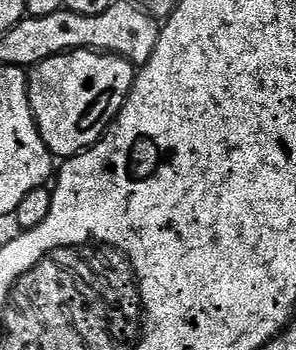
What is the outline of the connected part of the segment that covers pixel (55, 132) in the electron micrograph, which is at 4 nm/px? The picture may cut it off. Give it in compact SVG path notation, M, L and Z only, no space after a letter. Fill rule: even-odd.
M73 49L69 53L58 53L55 57L45 59L41 63L31 66L29 76L27 78L27 94L29 95L29 103L31 110L35 116L35 122L39 124L39 134L42 135L43 141L47 145L47 149L56 158L66 159L76 157L79 153L84 153L86 149L90 149L92 145L96 145L101 140L107 128L115 122L115 116L121 111L121 107L126 103L128 95L137 76L136 66L127 61L124 57L115 57L112 53L97 53L93 49Z

